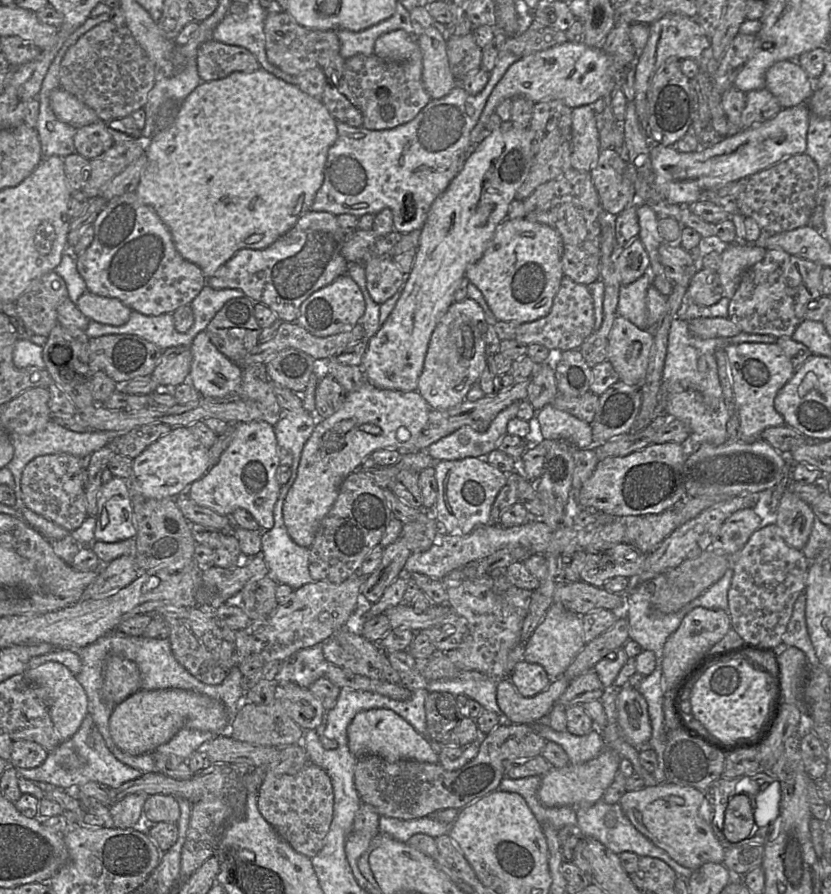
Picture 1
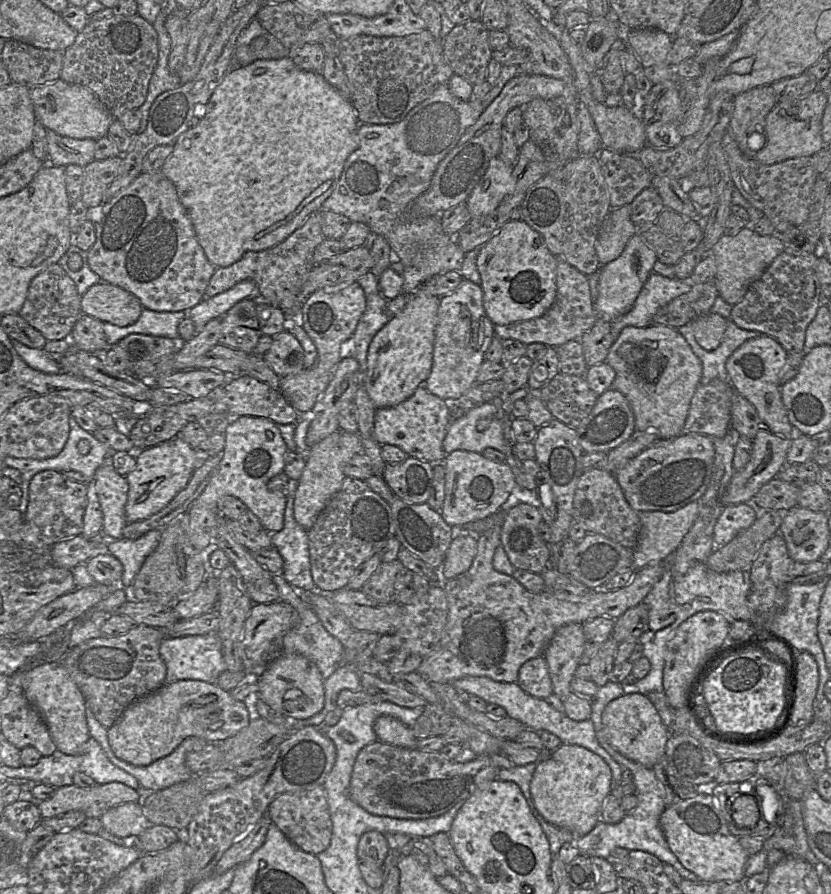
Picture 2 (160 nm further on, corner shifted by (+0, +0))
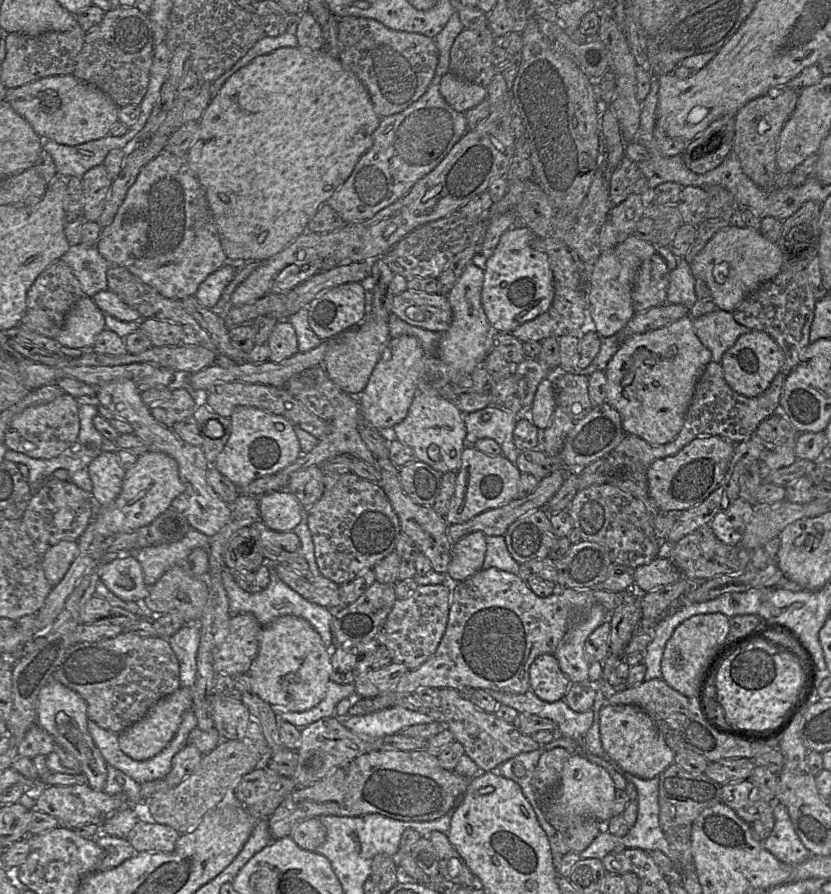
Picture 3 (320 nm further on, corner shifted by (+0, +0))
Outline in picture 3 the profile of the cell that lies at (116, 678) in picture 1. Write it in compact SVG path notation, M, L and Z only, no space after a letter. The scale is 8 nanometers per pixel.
M123 632L108 640L73 645L52 674L52 678L74 690L85 700L88 719L94 721L99 727L116 734L141 720L159 700L181 687L179 662L168 639L139 637L128 632Z

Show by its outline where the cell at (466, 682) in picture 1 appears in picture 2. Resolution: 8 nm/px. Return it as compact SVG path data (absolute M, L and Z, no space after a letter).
M467 676L455 680L451 684L456 690L463 690L470 695L478 696L485 700L487 704L501 706L506 710L508 717L520 721L527 729L548 731L556 735L561 740L562 744L578 745L598 754L611 769L613 787L617 786L617 783L622 781L622 766L599 744L591 719L583 721L574 721L570 719L563 711L559 711L553 707L548 700L536 698L526 693L517 682L497 682L488 677Z

